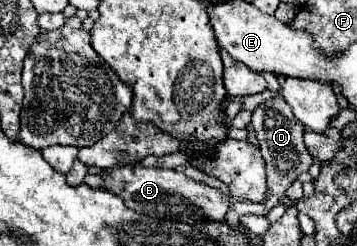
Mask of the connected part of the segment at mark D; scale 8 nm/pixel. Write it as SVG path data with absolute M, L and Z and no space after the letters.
M276 97L272 101L266 101L264 105L260 105L254 113L252 113L252 127L256 131L256 137L258 137L258 147L260 147L260 153L266 161L266 173L268 173L268 191L270 195L266 197L266 201L262 203L252 203L252 201L236 201L232 197L232 209L238 213L238 215L246 215L246 213L252 213L252 215L268 215L268 211L276 205L280 205L280 199L284 197L286 189L296 181L296 177L300 173L306 173L308 167L312 165L312 157L302 141L302 135L304 135L304 127L302 123L298 123L298 119L294 119L294 113L290 109L290 105L282 99L282 97Z

